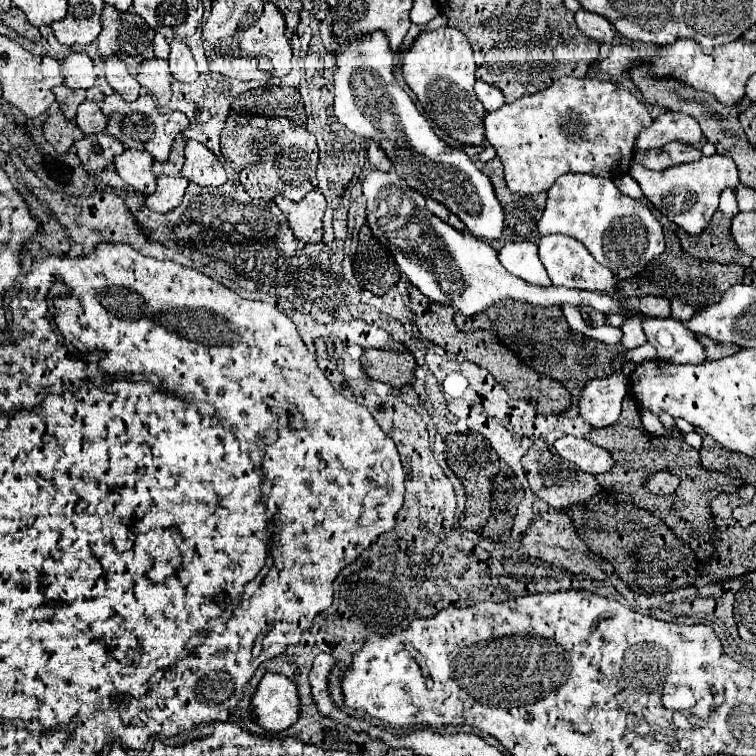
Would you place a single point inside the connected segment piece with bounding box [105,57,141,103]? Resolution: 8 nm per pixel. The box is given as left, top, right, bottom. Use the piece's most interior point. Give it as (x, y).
(116, 73)

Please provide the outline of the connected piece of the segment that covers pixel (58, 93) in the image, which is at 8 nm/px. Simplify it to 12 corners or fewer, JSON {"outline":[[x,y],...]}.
{"outline":[[53,87],[63,115],[73,121],[85,101],[83,89]]}

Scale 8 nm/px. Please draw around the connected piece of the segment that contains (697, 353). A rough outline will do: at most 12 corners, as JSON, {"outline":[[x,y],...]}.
{"outline":[[645,317],[647,341],[669,363],[703,363],[705,351],[677,319]]}

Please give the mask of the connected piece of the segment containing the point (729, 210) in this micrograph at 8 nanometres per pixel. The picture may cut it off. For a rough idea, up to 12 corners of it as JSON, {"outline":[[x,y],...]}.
{"outline":[[731,189],[721,193],[719,209],[727,217],[739,213],[735,193]]}

